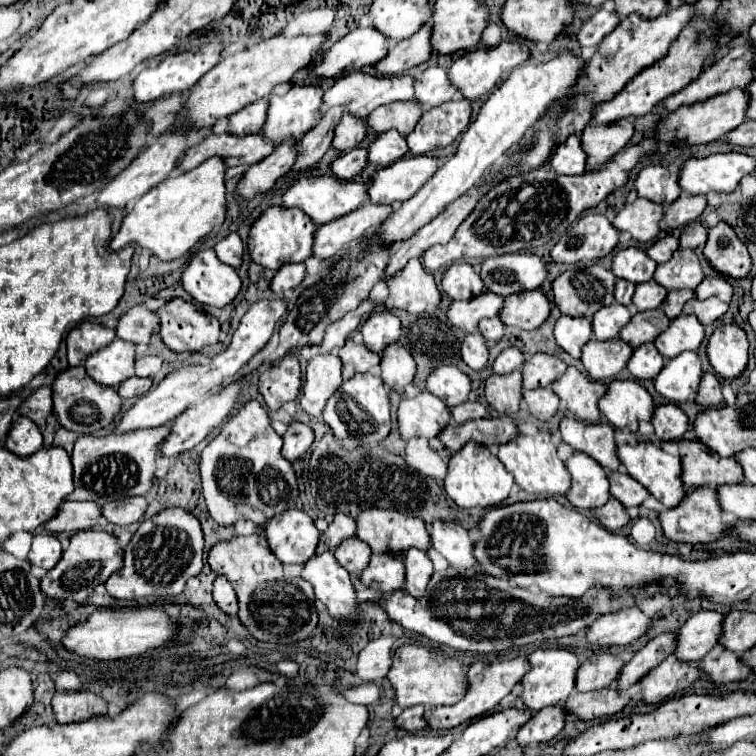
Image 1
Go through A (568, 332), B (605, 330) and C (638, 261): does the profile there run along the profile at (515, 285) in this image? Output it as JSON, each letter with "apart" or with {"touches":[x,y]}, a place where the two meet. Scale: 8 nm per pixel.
{"A":"apart","B":"apart","C":"apart"}

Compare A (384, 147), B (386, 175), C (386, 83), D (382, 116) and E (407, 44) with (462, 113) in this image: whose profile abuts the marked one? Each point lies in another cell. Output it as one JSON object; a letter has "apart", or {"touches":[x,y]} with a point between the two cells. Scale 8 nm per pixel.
{"A":{"touches":[406,143]},"B":{"touches":[422,155]},"C":"apart","D":{"touches":[416,123]},"E":"apart"}

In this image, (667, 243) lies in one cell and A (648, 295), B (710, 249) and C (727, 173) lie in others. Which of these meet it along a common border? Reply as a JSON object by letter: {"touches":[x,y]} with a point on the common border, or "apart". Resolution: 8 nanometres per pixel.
{"A":"apart","B":"apart","C":"apart"}

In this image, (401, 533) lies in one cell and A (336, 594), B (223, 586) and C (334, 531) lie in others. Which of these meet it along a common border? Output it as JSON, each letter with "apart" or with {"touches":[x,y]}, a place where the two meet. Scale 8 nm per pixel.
{"A":"apart","B":"apart","C":{"touches":[355,526]}}

